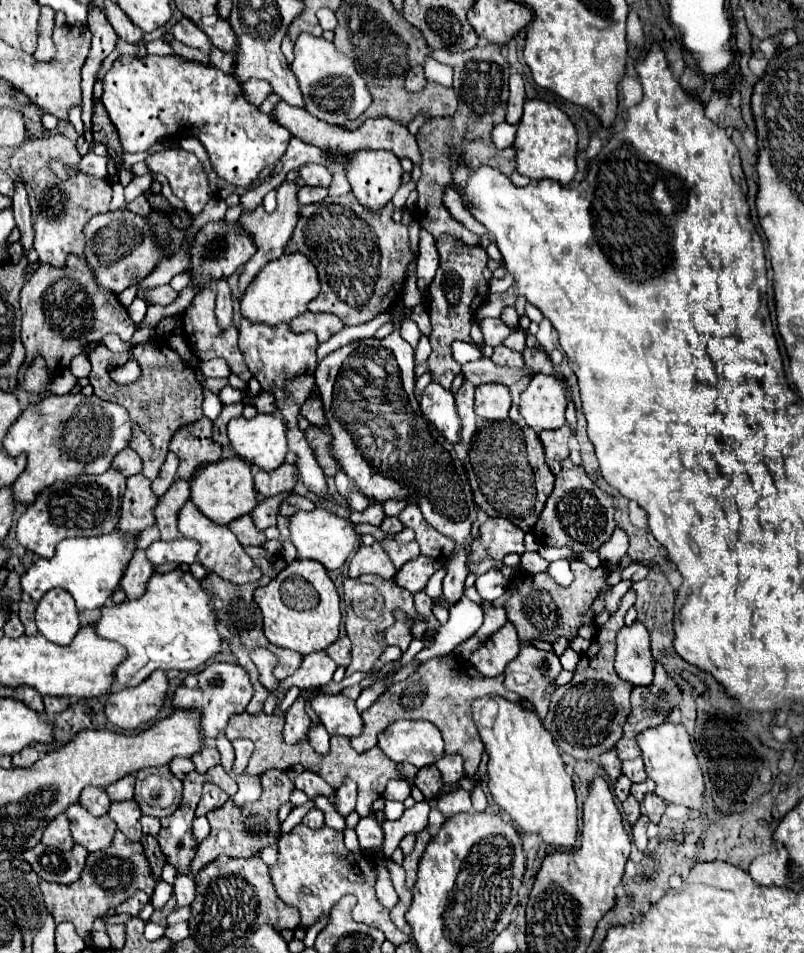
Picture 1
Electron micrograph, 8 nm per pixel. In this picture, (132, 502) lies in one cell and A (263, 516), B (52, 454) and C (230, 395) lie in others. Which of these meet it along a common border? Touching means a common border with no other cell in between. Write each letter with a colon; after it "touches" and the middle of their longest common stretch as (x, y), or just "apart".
A: apart
B: apart
C: apart

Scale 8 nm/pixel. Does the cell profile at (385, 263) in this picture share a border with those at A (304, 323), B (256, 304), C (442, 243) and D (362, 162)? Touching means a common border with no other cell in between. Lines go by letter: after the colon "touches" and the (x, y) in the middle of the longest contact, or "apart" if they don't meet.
A: touches (330, 313)
B: touches (314, 267)
C: apart
D: touches (367, 207)

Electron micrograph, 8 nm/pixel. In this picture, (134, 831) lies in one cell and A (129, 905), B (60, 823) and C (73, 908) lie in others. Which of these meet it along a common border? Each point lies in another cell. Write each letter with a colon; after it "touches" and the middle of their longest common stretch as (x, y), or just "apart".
A: apart
B: apart
C: touches (126, 836)

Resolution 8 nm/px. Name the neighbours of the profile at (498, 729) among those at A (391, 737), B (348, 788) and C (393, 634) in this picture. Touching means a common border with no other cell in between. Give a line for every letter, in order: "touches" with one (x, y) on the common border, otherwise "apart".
A: apart
B: apart
C: apart

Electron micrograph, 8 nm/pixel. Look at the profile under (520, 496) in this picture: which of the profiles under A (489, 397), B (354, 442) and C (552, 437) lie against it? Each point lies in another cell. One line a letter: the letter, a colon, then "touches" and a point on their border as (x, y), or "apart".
A: touches (495, 421)
B: touches (470, 486)
C: touches (542, 447)

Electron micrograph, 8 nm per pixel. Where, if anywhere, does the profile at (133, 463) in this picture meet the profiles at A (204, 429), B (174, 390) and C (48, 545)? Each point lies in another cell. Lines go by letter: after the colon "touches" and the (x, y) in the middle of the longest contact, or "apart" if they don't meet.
A: apart
B: touches (138, 455)
C: touches (118, 471)

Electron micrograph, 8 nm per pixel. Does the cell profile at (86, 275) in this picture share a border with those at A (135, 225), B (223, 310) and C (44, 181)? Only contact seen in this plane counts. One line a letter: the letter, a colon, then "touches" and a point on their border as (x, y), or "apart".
A: touches (95, 278)
B: apart
C: touches (64, 262)

